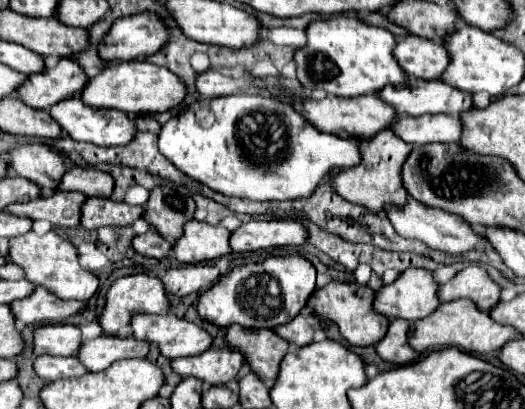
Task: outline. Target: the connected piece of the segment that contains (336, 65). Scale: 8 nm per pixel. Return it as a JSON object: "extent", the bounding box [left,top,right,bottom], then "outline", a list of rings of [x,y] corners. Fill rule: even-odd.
{"extent":[296,18,406,98],"outline":[[[326,18],[312,22],[306,28],[308,44],[296,50],[298,80],[308,94],[330,94],[338,98],[354,98],[378,94],[386,84],[400,86],[406,82],[406,72],[394,58],[394,36],[376,26],[368,26],[356,18]]]}

